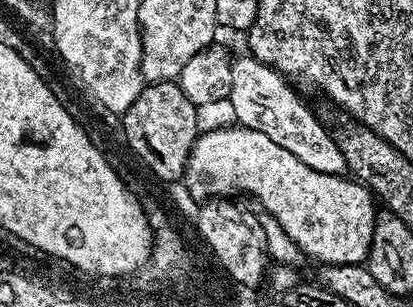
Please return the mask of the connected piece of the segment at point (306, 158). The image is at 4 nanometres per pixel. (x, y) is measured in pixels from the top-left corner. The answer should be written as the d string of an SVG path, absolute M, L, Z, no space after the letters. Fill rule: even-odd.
M244 55L238 60L236 57L229 66L231 90L228 99L231 106L235 106L237 124L259 130L259 134L267 134L271 142L283 146L283 150L295 154L303 166L319 170L319 174L342 175L346 171L345 159L333 141L330 129L325 129L317 121L316 114L297 97L296 90L292 88L294 85L276 68L260 64L252 55Z

